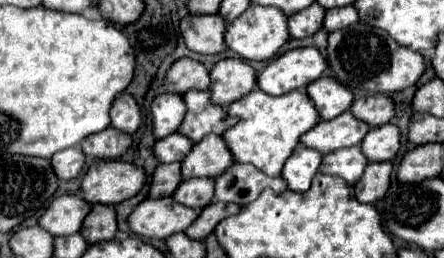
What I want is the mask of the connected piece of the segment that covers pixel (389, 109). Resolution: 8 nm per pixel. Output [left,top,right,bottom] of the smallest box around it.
[350,96,394,128]

